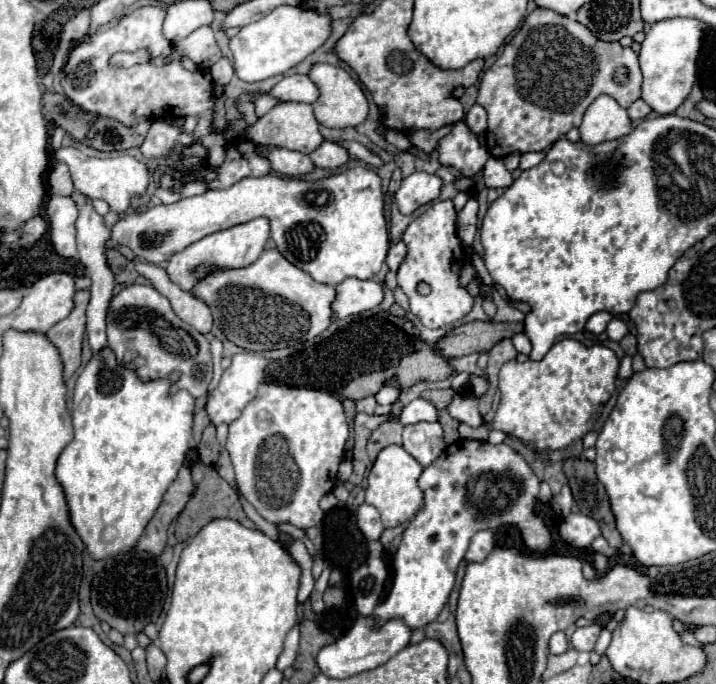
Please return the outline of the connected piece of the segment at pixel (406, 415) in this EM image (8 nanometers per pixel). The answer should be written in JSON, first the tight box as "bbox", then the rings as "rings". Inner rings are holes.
{"bbox":[400,399,438,425],"rings":[[[414,399],[412,403],[408,403],[402,409],[400,423],[402,425],[412,425],[412,423],[420,423],[420,421],[438,421],[438,409],[430,401]]]}

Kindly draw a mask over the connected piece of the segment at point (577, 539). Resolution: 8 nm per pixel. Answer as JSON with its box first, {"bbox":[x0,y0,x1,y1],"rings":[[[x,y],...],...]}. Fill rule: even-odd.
{"bbox":[558,513,600,549],"rings":[[[570,513],[562,521],[558,533],[572,547],[584,549],[600,535],[600,527],[598,527],[598,523],[592,517],[584,515],[584,513]]]}

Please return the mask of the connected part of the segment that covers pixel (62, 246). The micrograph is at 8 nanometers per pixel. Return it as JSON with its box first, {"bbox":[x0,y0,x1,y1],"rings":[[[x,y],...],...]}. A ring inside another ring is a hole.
{"bbox":[46,197,76,257],"rings":[[[50,197],[46,205],[48,225],[50,225],[50,245],[52,249],[64,257],[76,257],[76,205],[72,205],[70,197]]]}

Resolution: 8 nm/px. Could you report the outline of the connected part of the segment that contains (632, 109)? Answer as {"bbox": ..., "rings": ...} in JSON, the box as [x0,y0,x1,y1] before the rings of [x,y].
{"bbox":[628,99,652,121],"rings":[[[642,99],[634,101],[634,103],[628,107],[628,115],[630,115],[632,121],[634,121],[634,119],[644,119],[644,117],[648,117],[650,113],[652,113],[652,109],[650,109]]]}

